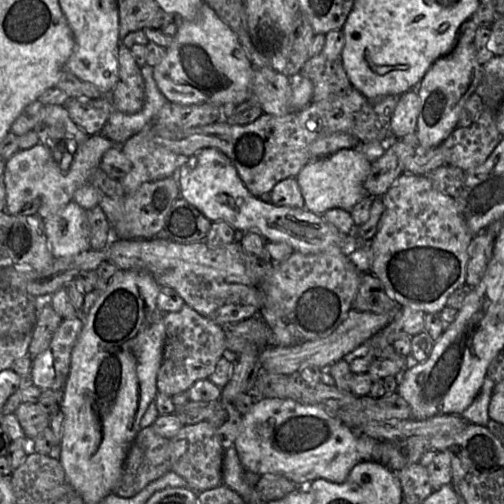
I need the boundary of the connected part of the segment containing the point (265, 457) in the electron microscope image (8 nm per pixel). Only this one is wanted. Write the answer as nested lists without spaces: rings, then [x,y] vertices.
[[[257,398],[250,410],[246,414],[242,415],[242,422],[239,434],[236,441],[234,442],[234,447],[237,451],[242,466],[247,473],[255,474],[258,476],[262,476],[268,473],[281,475],[300,486],[306,486],[316,479],[325,479],[333,483],[343,483],[347,479],[352,468],[362,461],[361,456],[357,450],[357,439],[357,433],[354,429],[345,425],[335,415],[327,414],[327,412],[319,406],[301,404],[292,399]]]

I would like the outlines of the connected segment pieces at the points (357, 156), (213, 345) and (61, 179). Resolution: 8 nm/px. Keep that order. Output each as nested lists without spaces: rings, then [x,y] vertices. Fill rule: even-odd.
[[[359,147],[341,149],[332,155],[312,159],[296,176],[304,198],[304,208],[318,215],[323,215],[332,208],[342,208],[351,213],[355,204],[370,196],[364,188],[364,182],[371,166],[372,163]]]
[[[186,303],[178,312],[165,313],[164,323],[166,339],[157,374],[157,390],[173,397],[189,390],[197,381],[208,379],[213,373],[217,361],[227,353],[225,327],[203,317]]]
[[[100,134],[90,135],[83,144],[71,152],[72,162],[67,170],[57,163],[53,149],[42,143],[19,150],[6,161],[2,181],[6,190],[5,211],[11,215],[36,215],[46,219],[70,201],[75,191],[88,183],[92,173],[99,168],[103,154],[113,147],[113,142]]]

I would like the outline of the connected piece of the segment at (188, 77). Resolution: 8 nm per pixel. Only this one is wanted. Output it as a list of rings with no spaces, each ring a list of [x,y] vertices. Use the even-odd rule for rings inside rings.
[[[204,1],[193,20],[182,20],[162,61],[153,66],[153,78],[172,103],[212,103],[218,107],[239,105],[251,94],[254,67],[232,29]]]

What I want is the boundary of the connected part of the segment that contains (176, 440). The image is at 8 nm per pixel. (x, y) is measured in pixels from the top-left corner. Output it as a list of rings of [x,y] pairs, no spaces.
[[[208,421],[184,426],[176,436],[169,439],[170,470],[184,478],[190,489],[197,493],[223,484],[224,454],[225,449]]]

